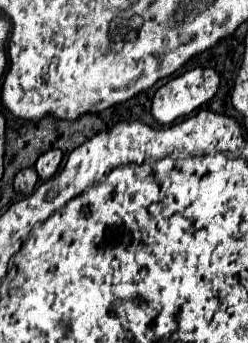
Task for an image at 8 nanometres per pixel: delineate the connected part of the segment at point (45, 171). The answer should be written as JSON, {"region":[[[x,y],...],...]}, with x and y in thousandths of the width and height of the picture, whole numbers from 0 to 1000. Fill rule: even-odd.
{"region":[[[202,434],[202,440],[185,440],[177,452],[153,458],[137,493],[145,493],[153,516],[161,516],[169,528],[185,528],[185,522],[202,522],[202,516],[234,499],[242,469],[250,469],[250,440],[242,440],[242,434]]]}

